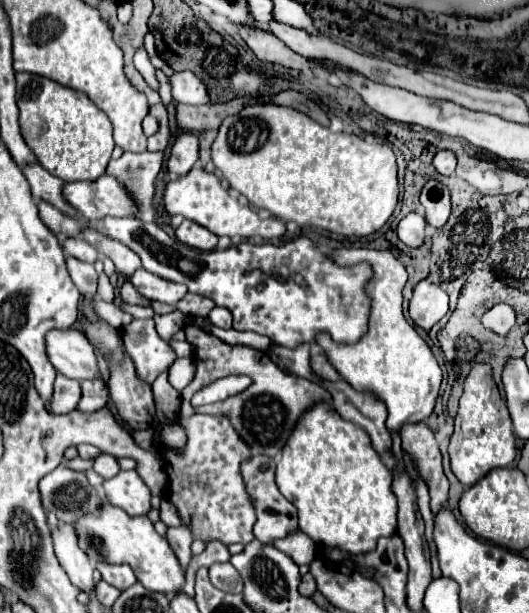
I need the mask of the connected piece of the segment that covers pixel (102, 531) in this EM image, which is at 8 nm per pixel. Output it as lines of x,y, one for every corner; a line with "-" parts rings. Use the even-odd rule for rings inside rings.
104,501
104,507
100,507
98,515
84,515
80,523
76,523
76,531
78,543
92,563
98,563
98,559
106,559
108,563
128,563
138,583
142,583
148,591
170,597
182,591
186,583
184,569
166,539
154,531
154,525
148,517
130,517
122,509
110,507
110,503

